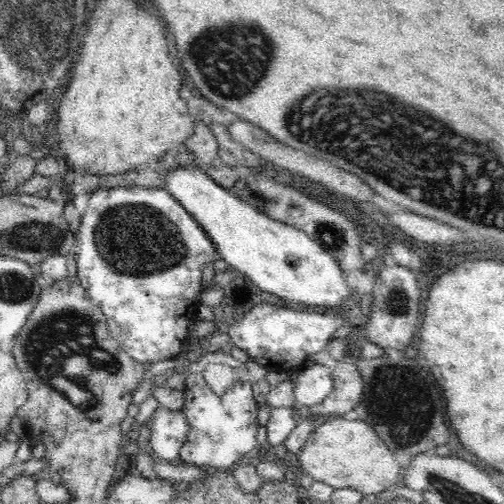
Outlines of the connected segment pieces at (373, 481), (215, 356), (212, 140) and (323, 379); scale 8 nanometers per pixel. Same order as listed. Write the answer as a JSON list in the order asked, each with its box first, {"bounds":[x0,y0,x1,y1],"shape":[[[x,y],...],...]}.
[{"bounds":[297,418,403,494],"shape":[[[334,418],[317,424],[306,444],[297,455],[298,471],[309,474],[314,481],[329,484],[335,490],[351,488],[362,494],[384,492],[403,475],[403,469],[394,453],[378,438],[374,428],[364,420]]]},{"bounds":[179,351,258,470],"shape":[[[212,351],[192,362],[184,371],[186,377],[185,401],[181,410],[186,415],[189,433],[182,445],[179,458],[183,463],[212,470],[230,470],[232,464],[240,462],[246,452],[257,445],[258,404],[253,396],[253,384],[238,380],[222,395],[216,395],[205,382],[204,371],[208,365],[227,364],[234,368],[241,365],[231,354]]]},{"bounds":[184,122,219,168],"shape":[[[195,122],[195,132],[186,139],[184,144],[196,158],[196,166],[204,168],[215,164],[219,148],[214,133],[210,131],[210,126],[202,122]]]},{"bounds":[293,364,334,406],"shape":[[[321,364],[304,367],[293,379],[295,402],[314,406],[324,401],[333,390],[334,369]]]}]

